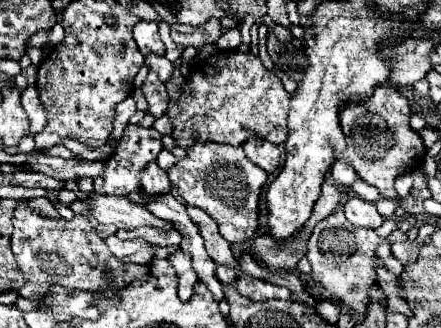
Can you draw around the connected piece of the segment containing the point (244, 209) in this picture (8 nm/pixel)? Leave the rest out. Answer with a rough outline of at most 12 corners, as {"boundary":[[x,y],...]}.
{"boundary":[[195,143],[171,185],[229,243],[255,237],[267,173],[243,147]]}

